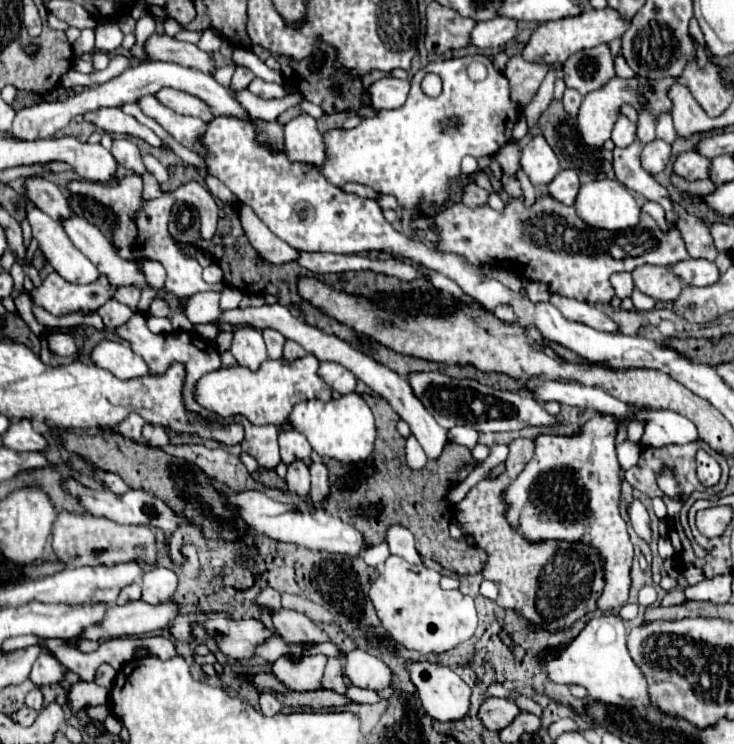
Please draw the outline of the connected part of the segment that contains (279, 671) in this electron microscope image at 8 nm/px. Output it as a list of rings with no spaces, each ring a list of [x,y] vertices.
[[[325,655],[299,659],[279,657],[273,663],[271,671],[285,687],[291,687],[291,691],[317,691],[321,689],[325,663],[327,663]]]

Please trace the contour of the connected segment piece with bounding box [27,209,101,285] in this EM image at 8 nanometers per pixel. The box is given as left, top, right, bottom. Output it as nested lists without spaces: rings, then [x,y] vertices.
[[[31,209],[27,213],[27,219],[31,223],[33,237],[39,241],[39,247],[45,253],[47,261],[65,281],[87,285],[99,279],[101,273],[97,271],[97,267],[71,243],[57,221],[53,221],[39,209]]]

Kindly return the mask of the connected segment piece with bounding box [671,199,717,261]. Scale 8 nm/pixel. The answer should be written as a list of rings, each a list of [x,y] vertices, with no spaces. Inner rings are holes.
[[[671,199],[671,203],[675,203],[675,211],[679,211],[679,219],[671,221],[671,225],[683,235],[683,241],[685,241],[689,257],[715,261],[717,251],[715,251],[715,243],[711,239],[711,233],[707,231],[707,225],[699,217],[691,215],[677,201]]]

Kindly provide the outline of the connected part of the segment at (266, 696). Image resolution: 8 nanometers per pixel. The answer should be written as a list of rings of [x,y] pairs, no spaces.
[[[261,693],[259,705],[261,705],[263,715],[277,715],[277,713],[281,711],[281,707],[283,707],[283,705],[275,699],[275,695],[271,695],[271,693]]]

